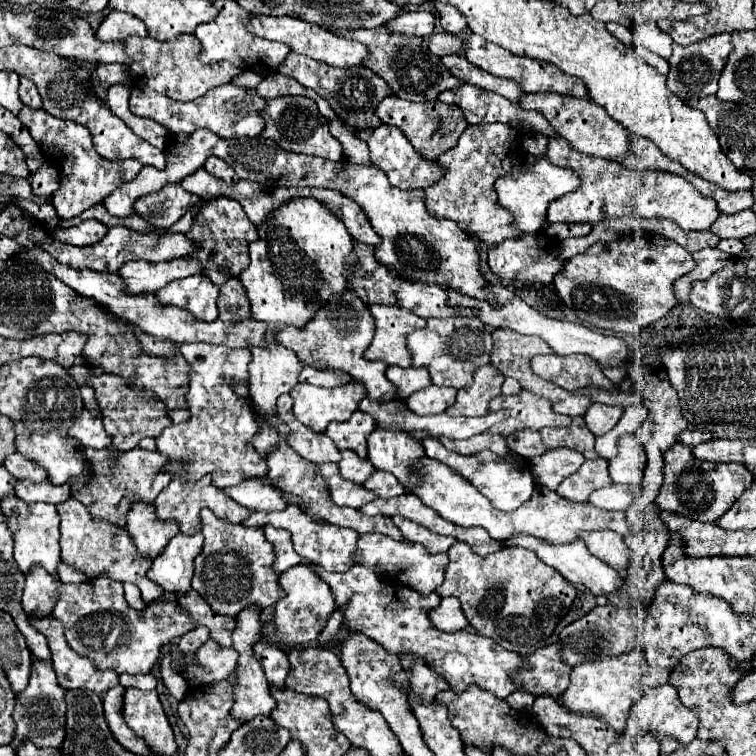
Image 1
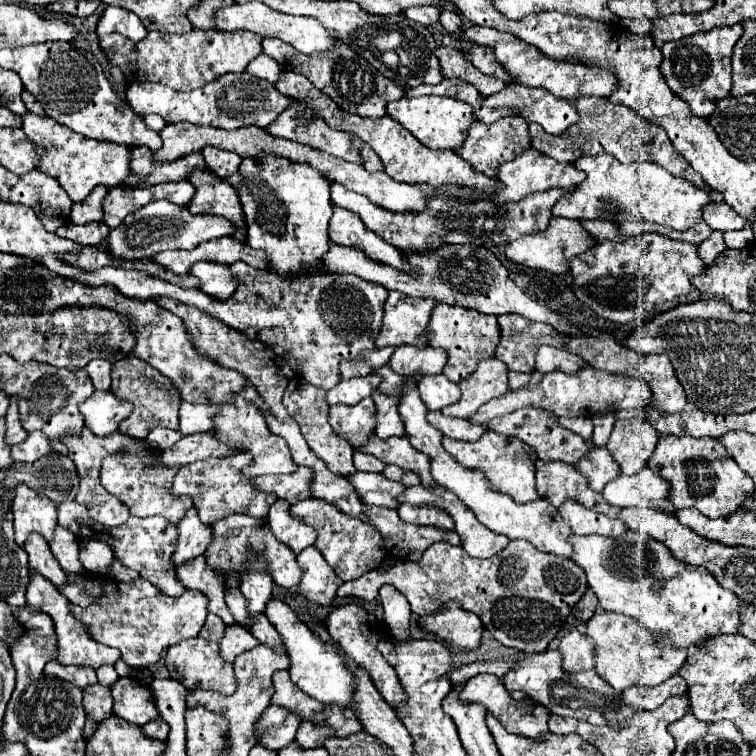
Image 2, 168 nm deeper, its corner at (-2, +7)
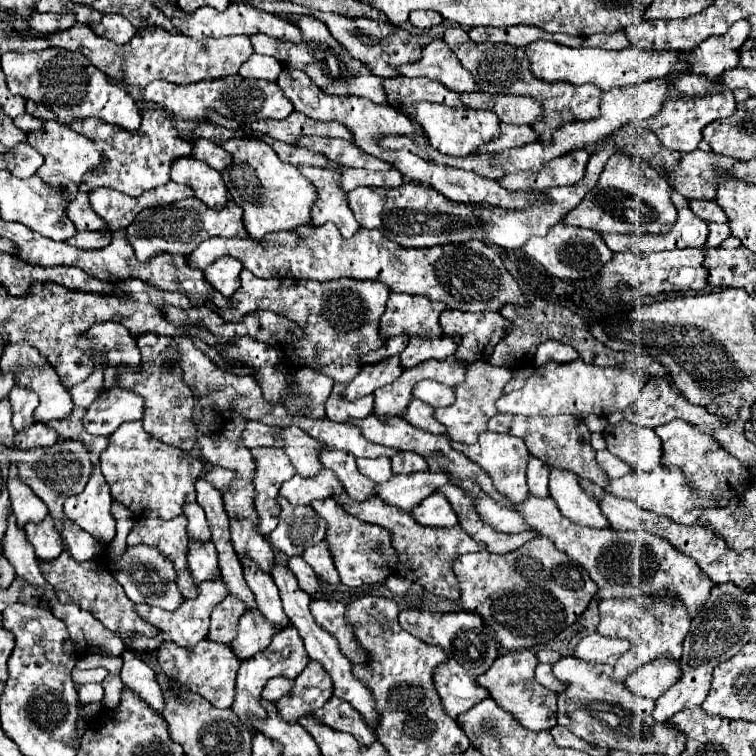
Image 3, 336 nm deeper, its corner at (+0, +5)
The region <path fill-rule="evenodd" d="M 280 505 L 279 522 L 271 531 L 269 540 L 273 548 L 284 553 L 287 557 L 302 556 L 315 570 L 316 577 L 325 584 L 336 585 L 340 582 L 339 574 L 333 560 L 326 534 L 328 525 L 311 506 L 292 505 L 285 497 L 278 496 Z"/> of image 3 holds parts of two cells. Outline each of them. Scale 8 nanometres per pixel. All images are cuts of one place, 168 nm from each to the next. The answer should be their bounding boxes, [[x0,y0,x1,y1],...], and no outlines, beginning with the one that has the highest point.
[[269,496,328,558],[302,540,340,585]]

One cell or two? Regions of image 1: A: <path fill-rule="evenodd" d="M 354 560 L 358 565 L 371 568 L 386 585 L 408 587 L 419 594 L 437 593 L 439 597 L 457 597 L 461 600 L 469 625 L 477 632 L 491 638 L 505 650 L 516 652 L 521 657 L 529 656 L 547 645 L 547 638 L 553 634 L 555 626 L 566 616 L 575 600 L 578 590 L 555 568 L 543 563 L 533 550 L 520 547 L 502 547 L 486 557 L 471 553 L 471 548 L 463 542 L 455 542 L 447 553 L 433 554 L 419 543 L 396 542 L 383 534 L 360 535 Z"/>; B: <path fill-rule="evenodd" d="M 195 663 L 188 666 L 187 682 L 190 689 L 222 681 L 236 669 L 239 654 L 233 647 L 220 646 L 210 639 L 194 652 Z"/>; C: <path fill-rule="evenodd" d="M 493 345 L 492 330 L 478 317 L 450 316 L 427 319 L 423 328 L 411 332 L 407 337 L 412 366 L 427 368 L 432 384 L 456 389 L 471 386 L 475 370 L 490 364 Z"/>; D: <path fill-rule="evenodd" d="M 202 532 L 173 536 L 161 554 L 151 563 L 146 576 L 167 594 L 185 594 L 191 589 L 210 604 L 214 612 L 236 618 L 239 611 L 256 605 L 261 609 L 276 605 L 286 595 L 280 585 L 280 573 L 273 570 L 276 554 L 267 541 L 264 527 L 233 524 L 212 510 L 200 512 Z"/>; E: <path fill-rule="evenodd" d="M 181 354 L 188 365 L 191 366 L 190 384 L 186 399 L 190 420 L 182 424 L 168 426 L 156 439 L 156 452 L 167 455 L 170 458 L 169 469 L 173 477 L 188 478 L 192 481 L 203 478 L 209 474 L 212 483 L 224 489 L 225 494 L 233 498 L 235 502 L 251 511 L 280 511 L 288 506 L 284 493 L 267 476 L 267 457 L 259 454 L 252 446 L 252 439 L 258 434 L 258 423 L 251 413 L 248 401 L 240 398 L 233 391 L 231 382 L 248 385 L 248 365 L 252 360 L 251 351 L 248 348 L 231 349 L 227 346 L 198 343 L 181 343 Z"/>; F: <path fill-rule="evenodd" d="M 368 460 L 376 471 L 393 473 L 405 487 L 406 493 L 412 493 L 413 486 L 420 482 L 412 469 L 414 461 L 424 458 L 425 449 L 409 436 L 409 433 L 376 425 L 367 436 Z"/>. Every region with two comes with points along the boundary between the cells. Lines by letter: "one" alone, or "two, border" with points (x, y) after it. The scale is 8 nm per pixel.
A: two, border (447, 553), (448, 562), (444, 569), (443, 580), (434, 591)
B: one
C: one
D: two, border (202, 532), (202, 547), (193, 559), (192, 588)
E: two, border (266, 475), (246, 478), (224, 489)
F: one

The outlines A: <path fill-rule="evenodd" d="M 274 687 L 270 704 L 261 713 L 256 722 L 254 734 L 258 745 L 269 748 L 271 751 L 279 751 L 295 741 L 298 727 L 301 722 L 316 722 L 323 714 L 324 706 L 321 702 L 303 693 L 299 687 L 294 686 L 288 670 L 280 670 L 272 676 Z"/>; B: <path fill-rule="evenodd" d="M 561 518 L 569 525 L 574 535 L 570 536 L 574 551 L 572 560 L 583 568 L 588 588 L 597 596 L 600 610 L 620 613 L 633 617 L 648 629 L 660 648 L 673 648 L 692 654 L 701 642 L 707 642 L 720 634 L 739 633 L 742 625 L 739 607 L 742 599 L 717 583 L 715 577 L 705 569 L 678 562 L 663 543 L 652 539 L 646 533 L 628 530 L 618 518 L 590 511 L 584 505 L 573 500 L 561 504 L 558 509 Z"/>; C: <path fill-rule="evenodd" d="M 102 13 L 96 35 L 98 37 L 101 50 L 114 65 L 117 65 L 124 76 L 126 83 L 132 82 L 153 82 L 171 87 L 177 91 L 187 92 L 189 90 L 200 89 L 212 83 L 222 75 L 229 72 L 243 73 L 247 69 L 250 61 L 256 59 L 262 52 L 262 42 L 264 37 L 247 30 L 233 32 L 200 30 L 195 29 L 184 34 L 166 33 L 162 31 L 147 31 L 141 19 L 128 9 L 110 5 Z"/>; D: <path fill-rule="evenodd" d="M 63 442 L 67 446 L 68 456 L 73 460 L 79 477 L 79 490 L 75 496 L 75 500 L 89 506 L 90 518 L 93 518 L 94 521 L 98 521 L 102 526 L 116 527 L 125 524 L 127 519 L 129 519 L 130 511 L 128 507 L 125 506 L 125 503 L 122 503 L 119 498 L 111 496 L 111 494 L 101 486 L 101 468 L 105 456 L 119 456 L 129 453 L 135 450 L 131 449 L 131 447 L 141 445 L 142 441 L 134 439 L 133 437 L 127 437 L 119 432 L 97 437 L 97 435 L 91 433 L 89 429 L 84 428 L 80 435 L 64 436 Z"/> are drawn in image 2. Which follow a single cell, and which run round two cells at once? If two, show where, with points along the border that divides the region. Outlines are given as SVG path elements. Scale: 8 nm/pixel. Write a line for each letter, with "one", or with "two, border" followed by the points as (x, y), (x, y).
A: two, border (270, 704), (277, 704), (294, 712), (302, 721)
B: two, border (628, 530), (616, 538), (610, 538), (601, 534), (574, 534)
C: two, border (148, 31), (142, 39), (135, 41), (115, 31), (99, 40)
D: one

